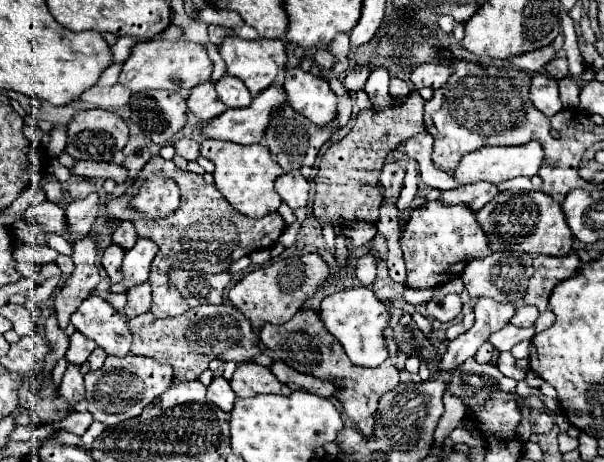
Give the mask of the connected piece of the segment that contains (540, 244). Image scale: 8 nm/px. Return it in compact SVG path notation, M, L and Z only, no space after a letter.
M502 191L484 205L478 213L478 225L486 233L486 241L490 241L492 251L516 251L530 255L548 255L548 257L564 257L572 251L572 233L562 217L562 207L546 193L530 191L524 195Z

